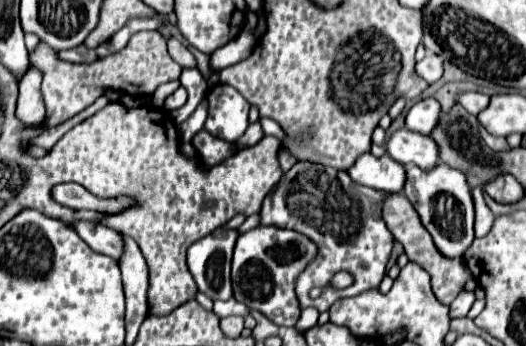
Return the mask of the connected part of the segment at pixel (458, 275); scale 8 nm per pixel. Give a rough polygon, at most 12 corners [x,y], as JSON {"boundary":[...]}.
{"boundary":[[404,193],[384,195],[382,219],[450,307],[472,279],[462,257],[438,251]]}

